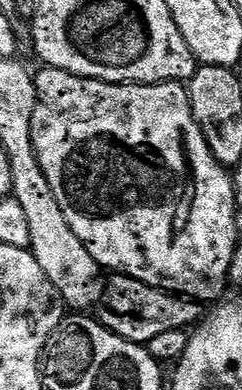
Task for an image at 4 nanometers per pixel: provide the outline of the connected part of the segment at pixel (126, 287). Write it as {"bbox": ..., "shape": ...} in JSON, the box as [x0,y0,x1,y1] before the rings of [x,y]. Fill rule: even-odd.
{"bbox":[99,277,203,344],"shape":[[[122,277],[118,282],[121,283],[110,294],[108,291],[103,298],[103,306],[113,314],[100,315],[99,321],[128,342],[147,344],[162,332],[196,327],[203,317],[203,306],[200,302],[186,300],[164,290],[156,290],[134,278]]]}

